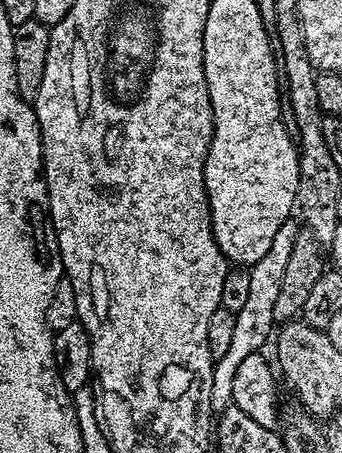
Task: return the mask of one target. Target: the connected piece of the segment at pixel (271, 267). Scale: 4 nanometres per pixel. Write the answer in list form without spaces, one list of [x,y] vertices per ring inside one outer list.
[[[289,220],[284,222],[278,228],[278,233],[274,236],[274,241],[270,244],[266,256],[262,256],[262,260],[258,260],[250,267],[250,293],[246,299],[246,304],[242,308],[242,312],[236,314],[234,320],[234,337],[230,339],[230,352],[226,352],[226,356],[215,359],[212,368],[212,387],[210,388],[210,404],[213,411],[219,412],[227,406],[232,405],[232,389],[234,388],[234,376],[238,372],[242,360],[246,360],[246,356],[251,354],[261,353],[265,348],[264,345],[269,345],[270,339],[274,334],[274,304],[278,300],[278,288],[282,288],[282,275],[286,272],[286,264],[290,260],[290,252],[294,249],[294,240],[298,233],[298,226],[295,226],[295,221]]]

